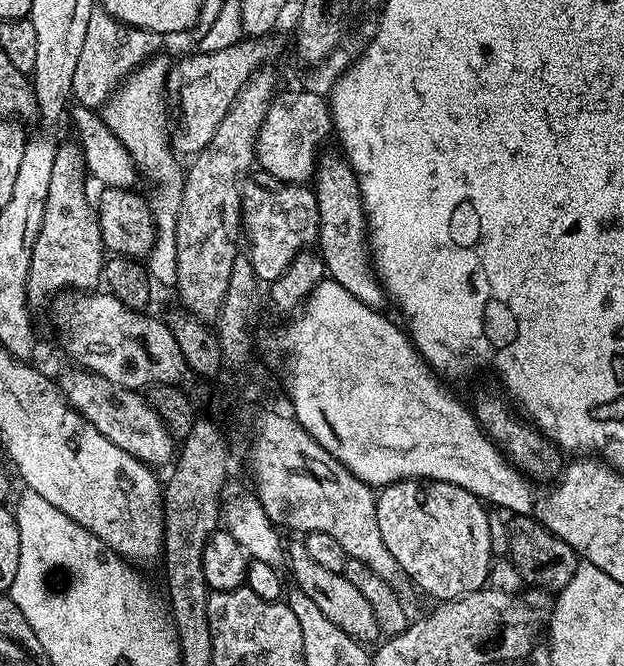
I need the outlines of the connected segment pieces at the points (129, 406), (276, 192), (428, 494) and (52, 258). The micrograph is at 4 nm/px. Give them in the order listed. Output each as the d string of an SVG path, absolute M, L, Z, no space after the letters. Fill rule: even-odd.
M87 370L77 371L77 376L68 380L68 385L63 385L62 391L68 397L69 404L90 422L114 446L122 446L126 454L138 458L144 464L157 466L156 464L171 465L174 460L174 441L168 427L162 422L162 418L147 399L144 400L139 391L114 386L101 376L93 376Z
M260 174L240 189L242 240L248 243L246 259L257 281L276 280L290 266L292 259L317 243L320 235L318 206L313 189L300 184L283 184L273 176Z
M400 480L379 489L376 513L378 534L382 534L386 550L394 554L394 562L402 566L409 581L415 587L417 584L426 595L433 596L433 601L456 600L487 585L494 555L490 540L490 512L479 496L437 480Z
M61 143L54 154L54 171L50 173L50 190L46 194L46 210L42 226L32 247L28 271L28 303L47 305L53 298L69 290L92 290L102 280L106 249L96 219L93 201L84 189L86 169L79 144Z

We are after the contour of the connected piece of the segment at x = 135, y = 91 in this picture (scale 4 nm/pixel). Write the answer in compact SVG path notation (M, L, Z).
M153 58L140 65L124 83L112 93L112 97L102 109L102 117L109 130L122 142L136 163L139 175L144 176L152 184L160 184L160 189L150 196L152 214L156 223L156 237L150 257L150 274L158 274L165 278L175 276L170 268L170 260L174 254L170 250L170 242L176 240L176 230L170 230L170 222L178 222L180 209L180 191L184 188L183 167L176 165L177 153L170 147L170 127L168 128L168 112L164 109L166 89L168 86L169 61Z

